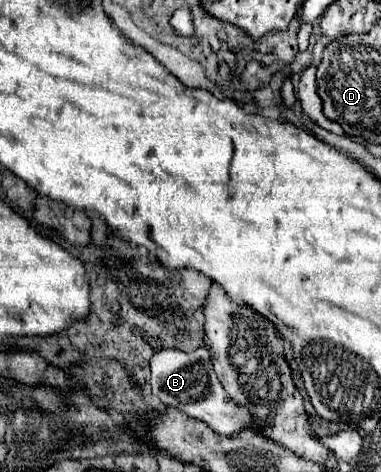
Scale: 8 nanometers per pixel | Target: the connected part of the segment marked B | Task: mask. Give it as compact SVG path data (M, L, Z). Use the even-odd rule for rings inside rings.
M205 345L197 347L191 353L183 353L179 349L163 349L155 353L151 357L151 387L153 395L159 397L159 401L183 411L191 419L207 423L207 427L211 427L215 433L233 435L253 425L253 419L249 419L249 411L245 411L245 407L237 407L229 399L221 383L217 383L217 375L213 371Z

